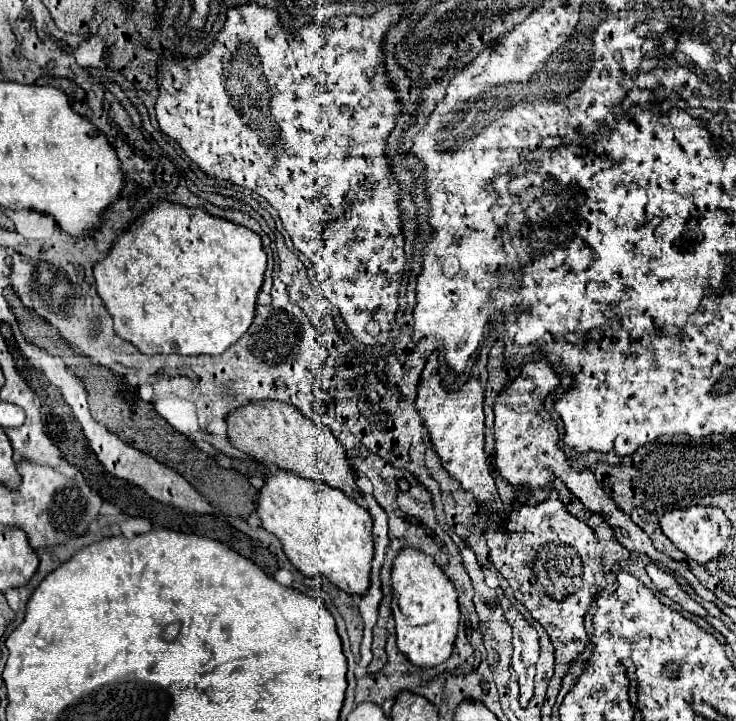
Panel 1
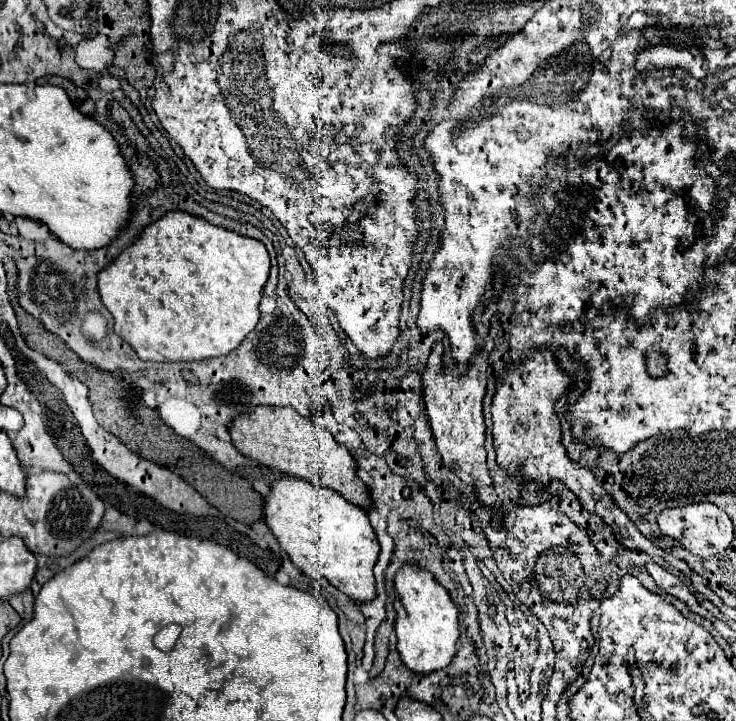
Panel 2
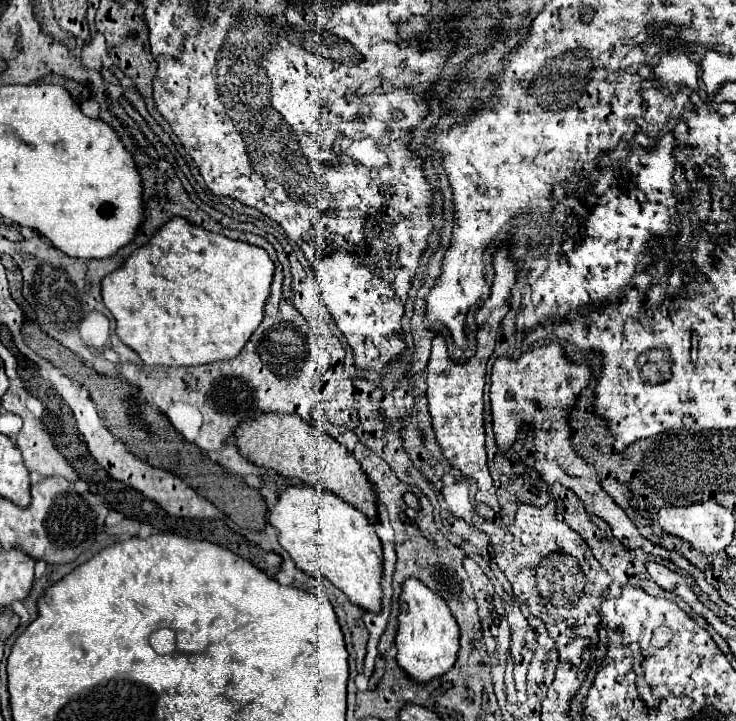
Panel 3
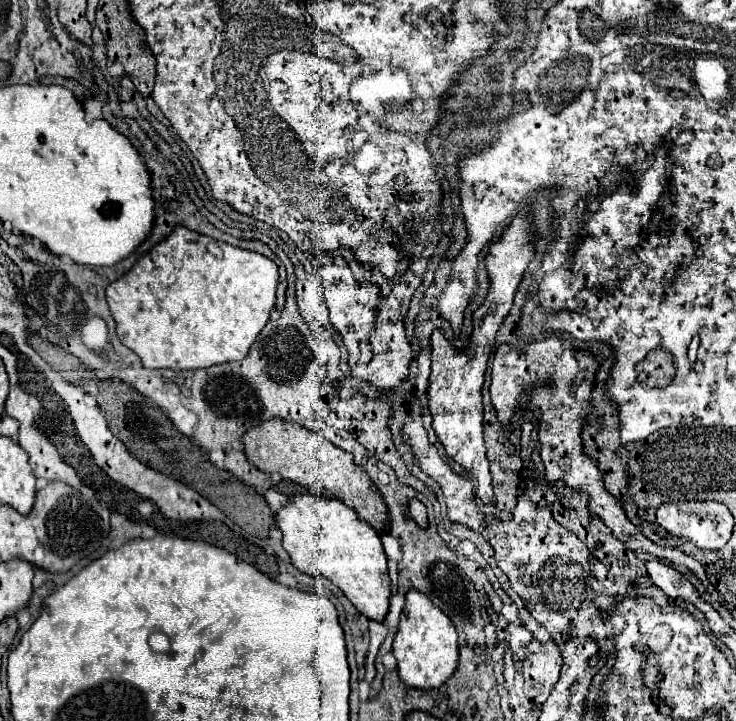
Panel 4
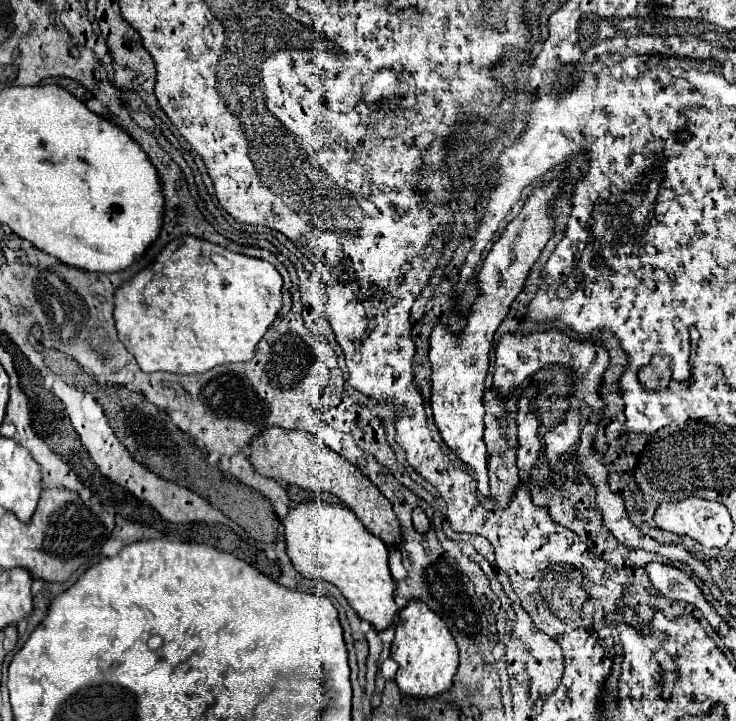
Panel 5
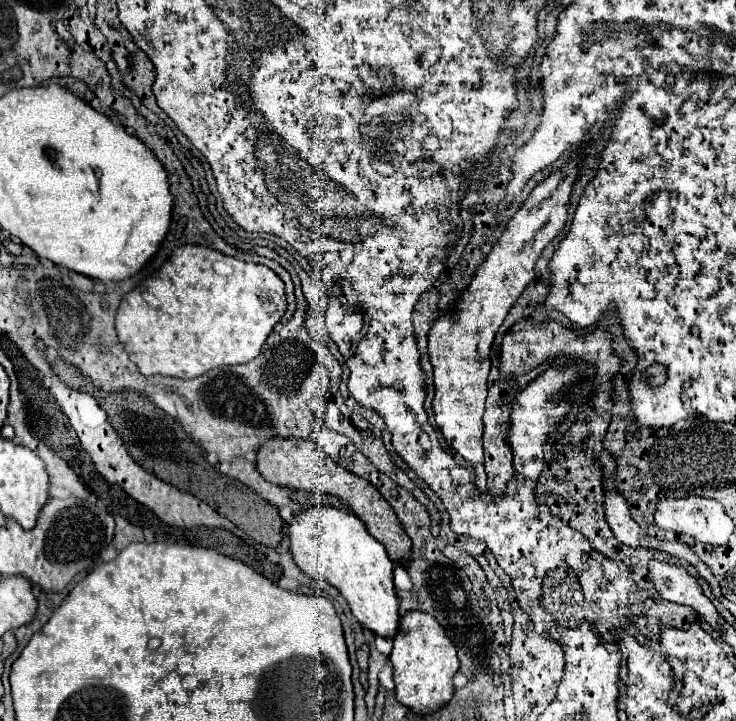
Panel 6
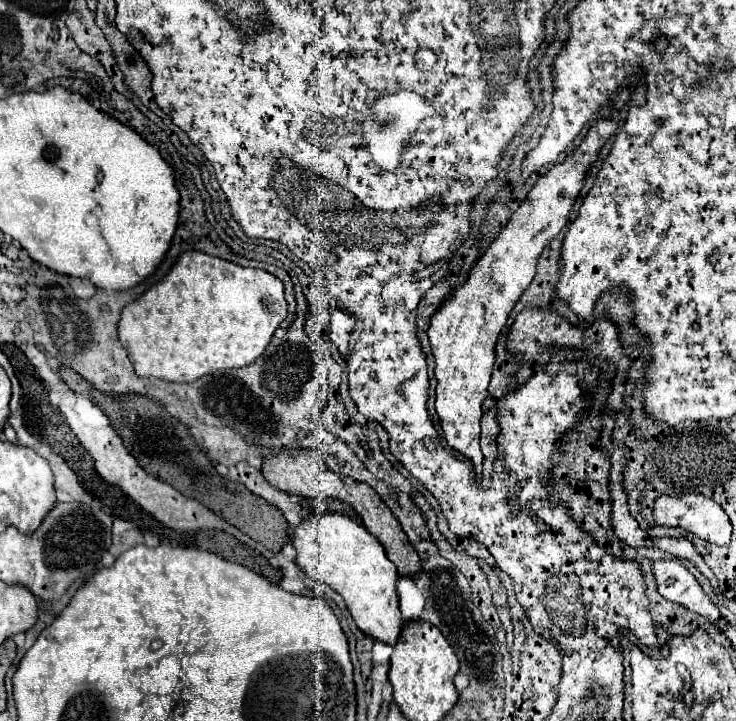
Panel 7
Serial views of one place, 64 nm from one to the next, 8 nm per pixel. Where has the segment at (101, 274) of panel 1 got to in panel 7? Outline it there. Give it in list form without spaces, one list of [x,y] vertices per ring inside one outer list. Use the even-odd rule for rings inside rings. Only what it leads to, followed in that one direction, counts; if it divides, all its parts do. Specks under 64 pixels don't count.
[[[190,250],[178,258],[164,280],[126,306],[118,322],[118,338],[138,376],[154,376],[168,382],[194,382],[212,370],[242,368],[252,364],[266,350],[274,330],[284,318],[284,286],[276,276],[260,268],[242,268],[228,260]]]

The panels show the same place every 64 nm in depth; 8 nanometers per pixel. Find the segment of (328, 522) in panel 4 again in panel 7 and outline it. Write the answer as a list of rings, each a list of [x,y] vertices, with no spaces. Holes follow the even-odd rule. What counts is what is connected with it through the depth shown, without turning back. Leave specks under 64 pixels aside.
[[[342,514],[310,516],[296,526],[294,548],[298,552],[296,564],[314,580],[334,588],[346,602],[356,626],[370,638],[394,646],[404,626],[398,608],[398,572],[386,558],[382,544],[360,524]]]

